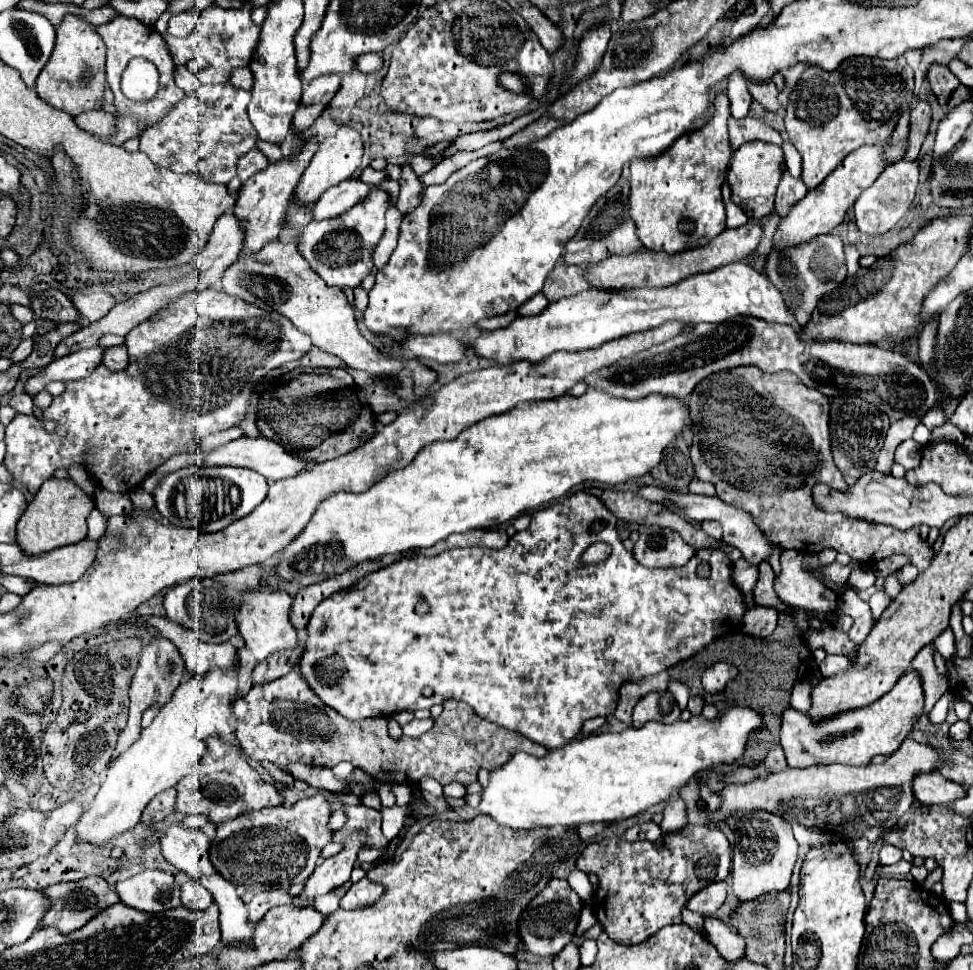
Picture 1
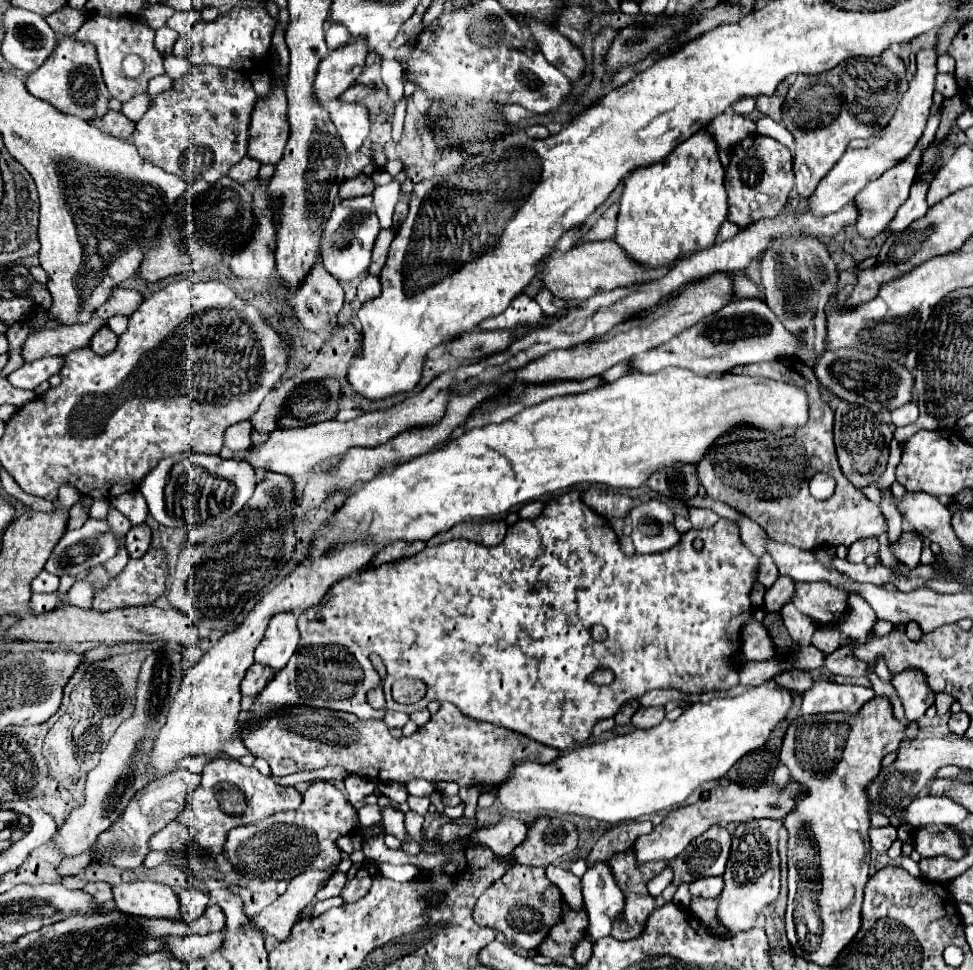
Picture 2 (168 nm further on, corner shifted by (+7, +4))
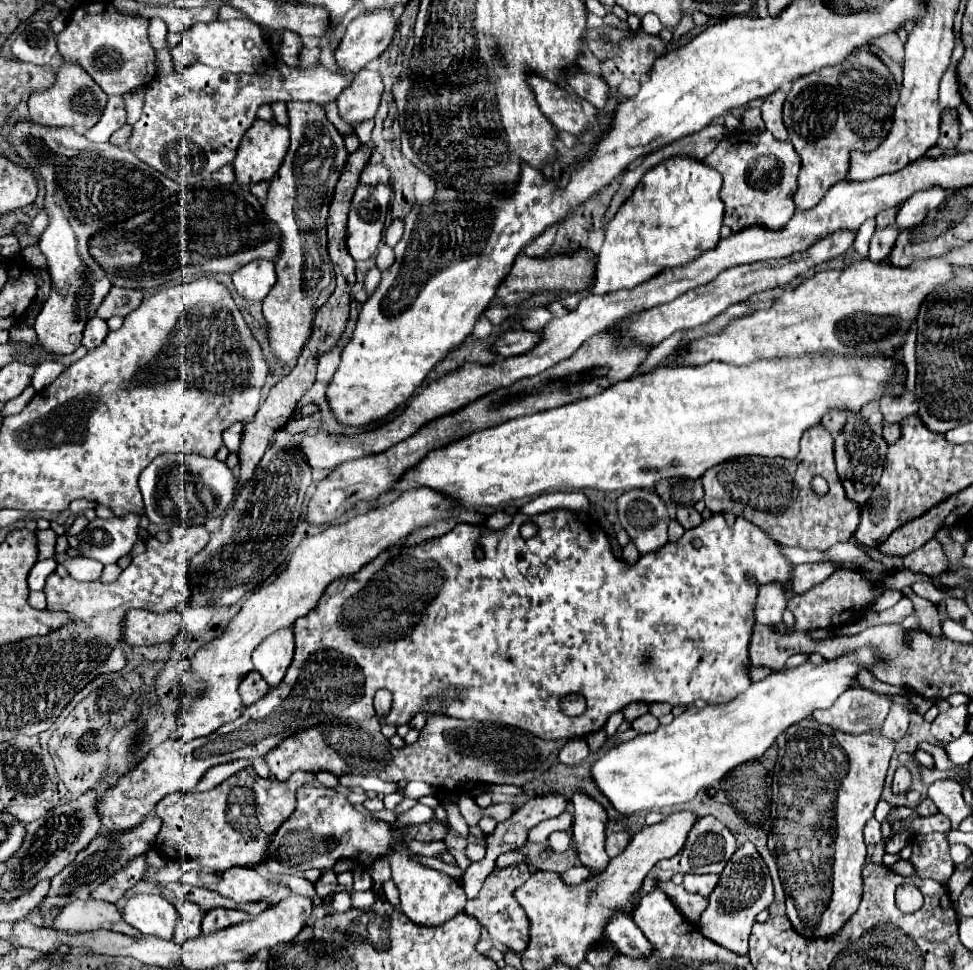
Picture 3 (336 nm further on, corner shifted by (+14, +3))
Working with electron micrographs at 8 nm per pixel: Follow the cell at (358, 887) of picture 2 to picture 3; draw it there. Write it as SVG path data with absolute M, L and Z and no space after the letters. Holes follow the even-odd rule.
M354 891L354 893L352 893L352 905L354 905L356 909L368 909L368 907L374 905L374 901L376 901L376 897L374 897L372 891L364 891L364 893Z

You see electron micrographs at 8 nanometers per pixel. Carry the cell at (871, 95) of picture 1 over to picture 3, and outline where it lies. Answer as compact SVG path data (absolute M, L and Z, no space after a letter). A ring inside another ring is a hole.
M862 55L862 63L842 63L836 67L820 69L810 73L808 77L800 77L794 81L786 103L784 103L784 125L790 133L790 143L794 145L802 167L798 175L798 191L794 195L794 203L800 211L812 209L820 197L836 183L846 179L850 169L850 151L856 141L852 137L886 137L892 127L892 113L898 101L898 85L888 71L888 67L876 55Z

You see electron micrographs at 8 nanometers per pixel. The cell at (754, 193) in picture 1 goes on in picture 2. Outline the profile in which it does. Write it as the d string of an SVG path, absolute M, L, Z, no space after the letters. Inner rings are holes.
M761 134L747 136L741 140L731 152L731 162L725 176L727 188L727 220L745 228L759 218L775 218L783 204L789 200L791 190L795 186L793 170L791 170L791 152L777 140Z

